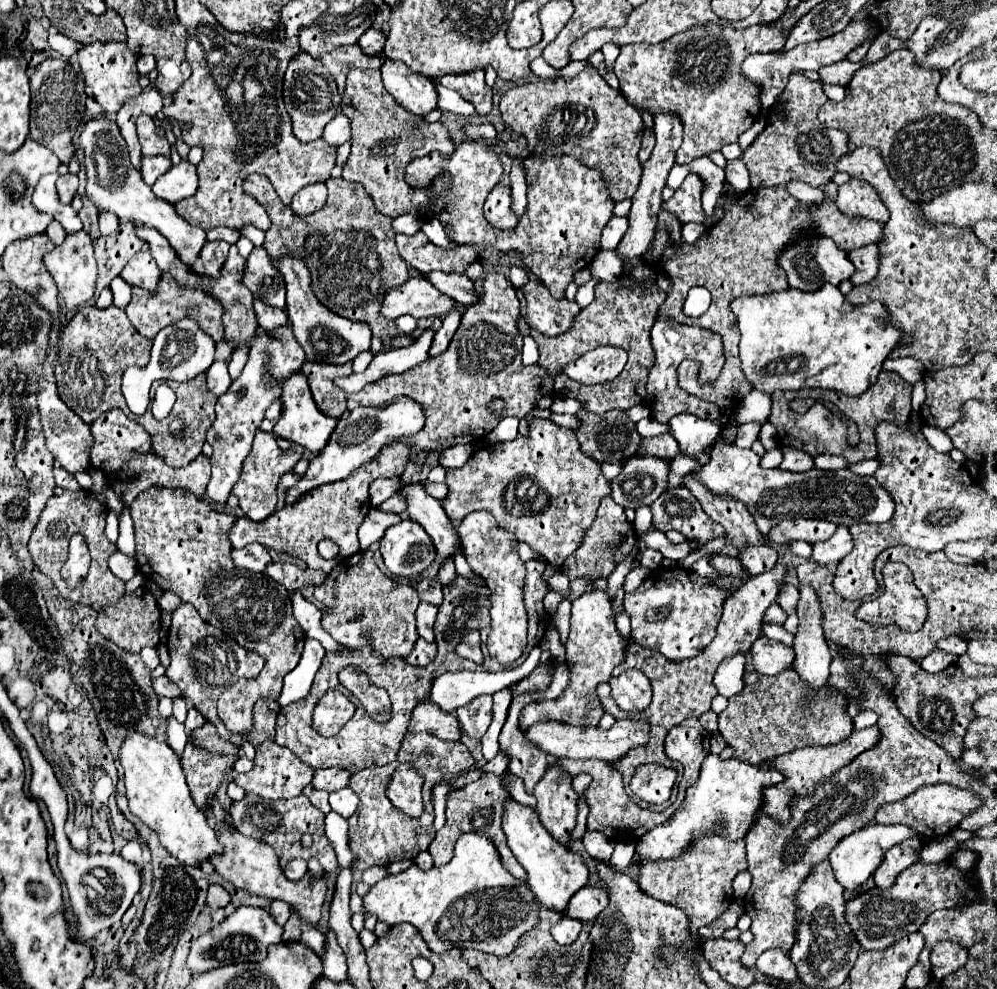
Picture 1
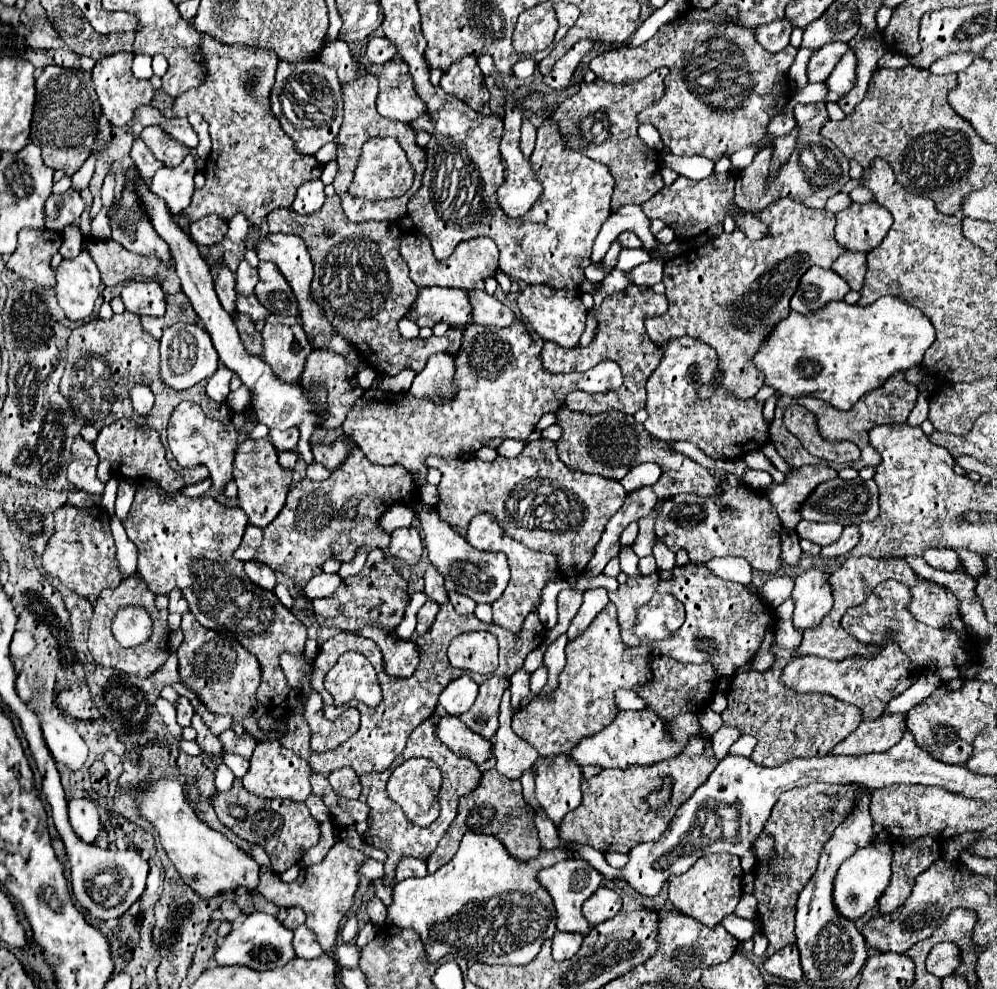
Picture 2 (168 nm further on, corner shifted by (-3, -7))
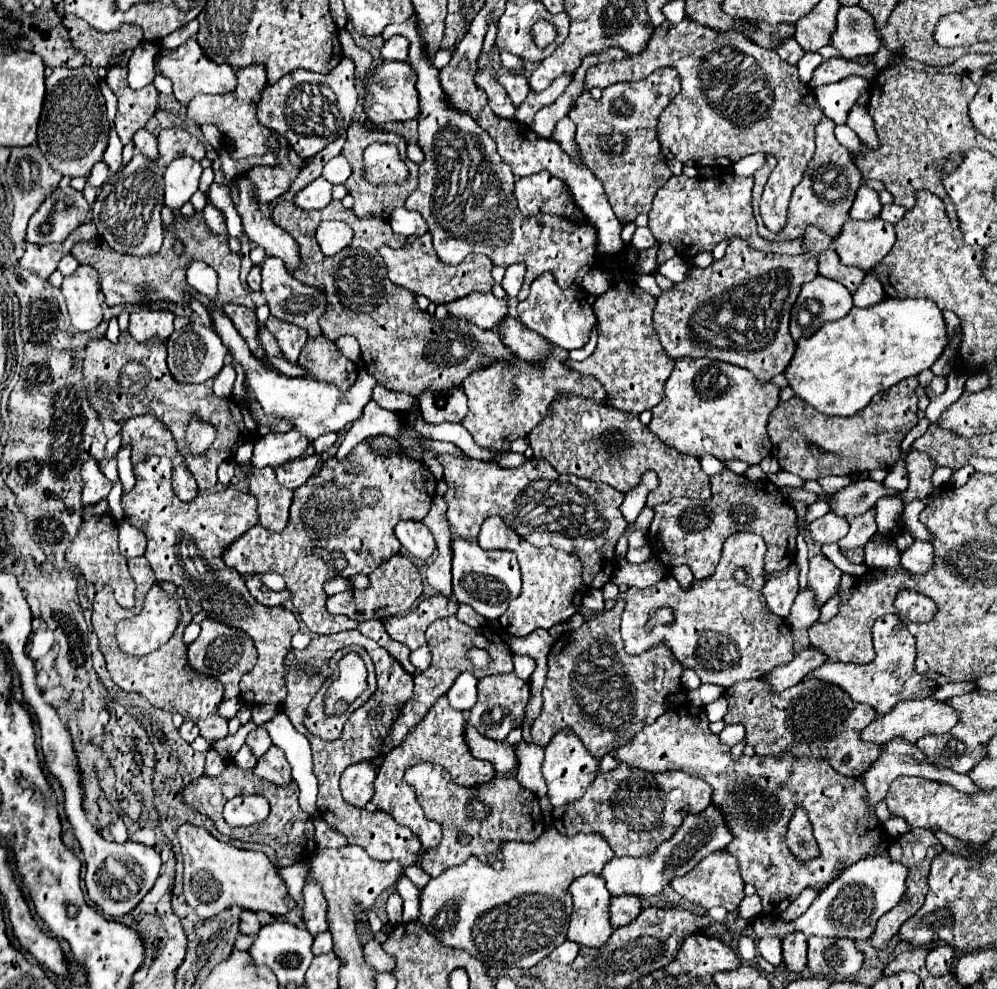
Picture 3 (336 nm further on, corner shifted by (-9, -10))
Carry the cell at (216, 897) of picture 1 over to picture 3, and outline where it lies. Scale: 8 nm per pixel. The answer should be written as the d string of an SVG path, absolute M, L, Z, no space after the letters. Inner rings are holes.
M243 911L243 913L241 913L239 929L241 929L243 935L257 935L259 929L261 929L261 923L259 923L259 919L257 919L255 913L251 913L251 911Z

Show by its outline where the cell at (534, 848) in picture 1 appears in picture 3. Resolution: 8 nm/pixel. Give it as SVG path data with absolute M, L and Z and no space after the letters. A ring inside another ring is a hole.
M583 875L569 887L573 895L573 915L567 931L567 939L583 947L601 949L613 933L609 921L611 895L605 889L601 875Z

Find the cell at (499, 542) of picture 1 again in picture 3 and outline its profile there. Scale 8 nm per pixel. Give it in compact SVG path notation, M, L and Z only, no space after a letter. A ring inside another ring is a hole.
M501 517L485 519L477 543L483 549L513 551L517 555L523 577L523 591L517 599L513 599L513 603L509 603L509 609L499 619L501 627L509 635L527 637L535 629L551 629L557 623L565 623L581 607L581 599L587 589L581 579L583 565L577 555L553 547L533 547L529 541L519 537L509 525L505 525Z

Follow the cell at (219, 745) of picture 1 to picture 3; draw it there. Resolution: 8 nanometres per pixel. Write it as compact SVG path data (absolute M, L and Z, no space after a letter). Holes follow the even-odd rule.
M257 727L255 731L251 731L251 733L247 735L247 745L251 747L251 751L253 751L257 757L261 757L273 743L271 743L271 739L269 739L269 733L267 733L263 727Z

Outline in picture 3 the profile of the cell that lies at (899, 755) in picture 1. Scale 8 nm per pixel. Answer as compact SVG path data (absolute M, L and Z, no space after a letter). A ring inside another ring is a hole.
M797 809L787 831L787 847L801 862L819 857L819 847L813 837L813 827L803 809Z

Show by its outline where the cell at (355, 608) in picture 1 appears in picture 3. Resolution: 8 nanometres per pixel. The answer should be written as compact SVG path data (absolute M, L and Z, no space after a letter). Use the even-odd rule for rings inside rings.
M393 555L389 561L379 565L371 575L371 587L365 591L349 589L345 593L339 593L335 597L327 599L327 611L335 615L345 615L355 621L365 621L365 619L383 619L389 615L405 615L411 611L415 599L421 595L421 575L417 565L407 559L405 555Z

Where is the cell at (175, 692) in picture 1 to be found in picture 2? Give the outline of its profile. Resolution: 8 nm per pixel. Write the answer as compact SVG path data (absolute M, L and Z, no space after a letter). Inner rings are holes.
M179 696L175 708L177 708L177 722L179 722L179 726L189 726L191 724L191 716L193 716L193 706L191 706L189 698Z

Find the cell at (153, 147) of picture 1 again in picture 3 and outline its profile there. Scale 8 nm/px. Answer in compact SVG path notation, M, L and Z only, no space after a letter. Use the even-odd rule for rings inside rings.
M171 127L171 129L163 129L159 133L159 157L165 165L169 165L173 159L177 159L181 155L189 155L189 157L201 161L205 157L205 153L207 153L207 149L205 149L203 141L193 137L185 129Z

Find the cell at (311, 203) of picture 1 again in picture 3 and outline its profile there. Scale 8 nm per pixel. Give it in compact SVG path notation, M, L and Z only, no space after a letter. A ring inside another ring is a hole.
M319 177L313 183L309 183L305 189L301 189L293 201L301 209L309 209L309 211L323 209L331 203L331 189L333 185L325 177Z

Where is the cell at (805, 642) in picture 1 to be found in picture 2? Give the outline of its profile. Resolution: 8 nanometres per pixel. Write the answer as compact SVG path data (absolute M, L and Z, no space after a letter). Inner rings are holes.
M811 568L805 570L801 576L797 576L795 580L795 588L791 594L795 602L793 626L801 634L819 626L823 618L831 612L833 596L831 596L831 586L827 584L827 576L829 574Z

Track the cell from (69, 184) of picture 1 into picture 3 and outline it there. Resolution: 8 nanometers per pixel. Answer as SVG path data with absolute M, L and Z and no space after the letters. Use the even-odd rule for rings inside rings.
M73 187L55 189L29 219L25 241L37 245L61 243L85 221L89 209L91 205L81 191L75 191Z

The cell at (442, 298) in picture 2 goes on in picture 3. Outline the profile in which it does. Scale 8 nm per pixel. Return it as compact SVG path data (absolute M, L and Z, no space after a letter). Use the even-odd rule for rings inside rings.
M473 293L473 295L467 295L467 297L457 299L453 303L447 303L445 307L447 307L449 315L467 319L467 321L475 323L481 329L495 329L507 317L507 301L505 299L497 299L493 293Z

